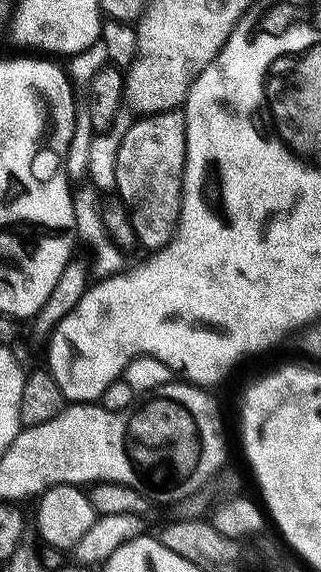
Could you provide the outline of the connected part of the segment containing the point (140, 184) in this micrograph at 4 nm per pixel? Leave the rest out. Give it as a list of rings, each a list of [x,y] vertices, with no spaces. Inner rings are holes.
[[[183,109],[167,110],[161,114],[150,114],[141,117],[136,120],[133,127],[130,128],[130,132],[127,132],[125,138],[121,140],[120,147],[118,148],[118,160],[117,160],[117,186],[115,193],[120,194],[123,209],[127,210],[128,218],[132,222],[132,227],[136,233],[137,243],[142,247],[145,246],[148,252],[155,252],[161,250],[162,247],[168,245],[173,238],[176,237],[176,227],[180,224],[180,203],[184,200],[184,157],[186,156],[186,144],[188,143],[188,137],[184,134],[184,112]]]

